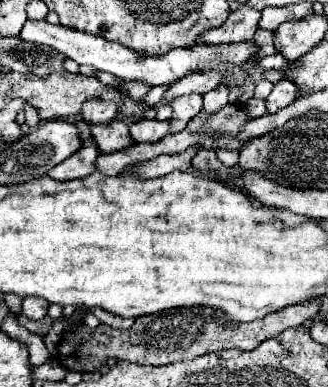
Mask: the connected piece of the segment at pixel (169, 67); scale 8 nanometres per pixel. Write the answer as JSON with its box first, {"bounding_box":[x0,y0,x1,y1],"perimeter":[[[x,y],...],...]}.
{"bounding_box":[19,21,259,87],"perimeter":[[[27,21],[19,37],[25,41],[49,45],[79,65],[91,65],[99,71],[117,75],[125,81],[141,81],[141,83],[153,85],[153,87],[173,83],[177,79],[183,79],[189,73],[211,71],[221,65],[243,65],[247,61],[257,59],[257,53],[259,53],[259,47],[255,45],[255,41],[243,41],[243,43],[221,43],[221,45],[193,45],[189,49],[173,49],[165,55],[149,57],[149,55],[131,51],[119,43],[109,43],[107,39],[101,39],[97,35],[89,35],[89,33],[75,31],[75,29],[61,27],[61,25],[51,25],[47,21]]]}

